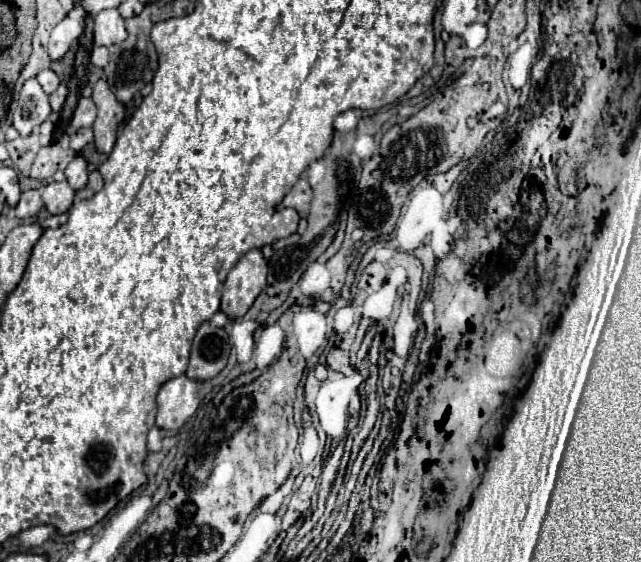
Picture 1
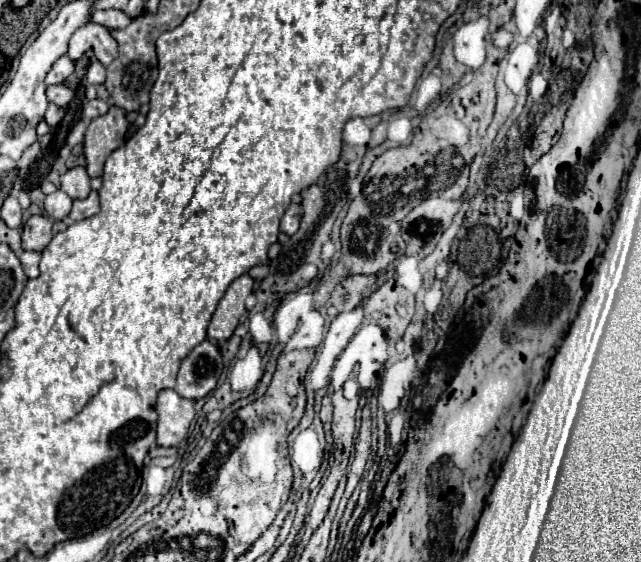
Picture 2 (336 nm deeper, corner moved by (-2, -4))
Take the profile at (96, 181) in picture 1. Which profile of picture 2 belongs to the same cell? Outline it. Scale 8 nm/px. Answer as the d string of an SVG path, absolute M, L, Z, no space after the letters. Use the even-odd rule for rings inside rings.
M92 190L88 198L84 198L84 200L74 200L70 218L72 218L72 220L84 220L84 218L94 216L96 212L100 212L100 200L98 200L98 192Z

